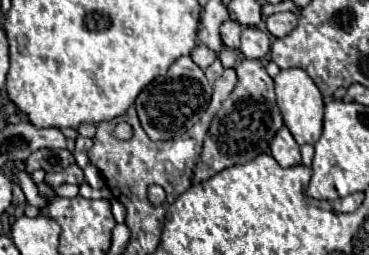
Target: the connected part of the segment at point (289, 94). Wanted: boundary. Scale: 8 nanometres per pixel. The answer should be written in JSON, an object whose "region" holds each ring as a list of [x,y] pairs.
{"region":[[[287,68],[287,70],[281,70],[273,78],[273,86],[275,86],[277,106],[283,116],[283,124],[293,134],[295,142],[297,144],[315,144],[323,132],[323,104],[325,102],[323,102],[319,88],[309,78],[309,74],[301,68]]]}

